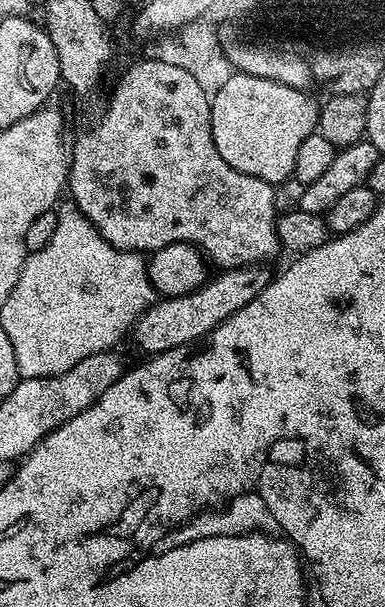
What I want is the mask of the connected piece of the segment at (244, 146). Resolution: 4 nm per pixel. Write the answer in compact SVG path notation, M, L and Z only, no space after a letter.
M235 73L211 96L212 136L214 145L218 145L218 153L222 153L222 161L238 173L246 173L250 177L258 177L273 185L293 176L294 157L298 157L298 149L306 137L314 134L318 127L318 103L311 99L308 91L290 89L290 85L278 85L274 81L266 81L262 77L250 77Z

